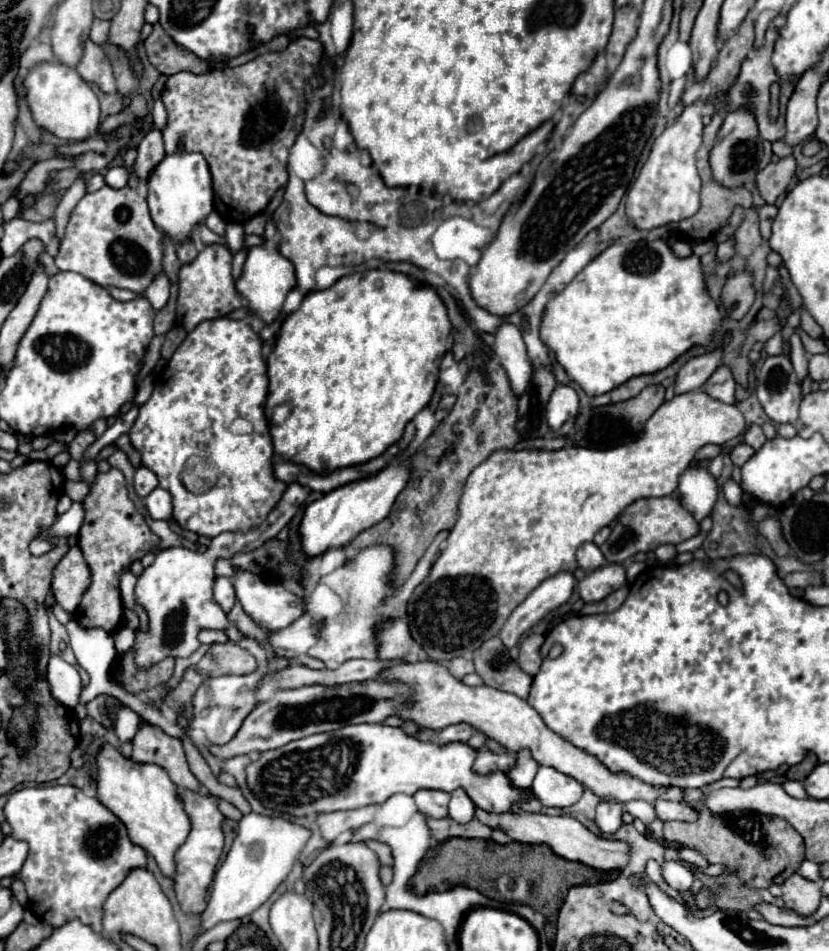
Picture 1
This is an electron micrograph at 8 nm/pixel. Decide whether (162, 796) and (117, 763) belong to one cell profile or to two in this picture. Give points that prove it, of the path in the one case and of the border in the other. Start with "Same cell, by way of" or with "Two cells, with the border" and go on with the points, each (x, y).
Same cell, by way of (153, 802)

